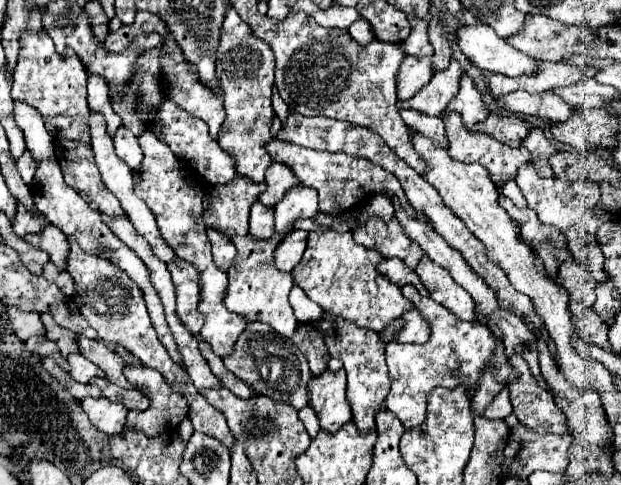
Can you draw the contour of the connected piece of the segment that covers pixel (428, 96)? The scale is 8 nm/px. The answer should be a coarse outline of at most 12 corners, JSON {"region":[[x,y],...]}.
{"region":[[453,59],[413,99],[409,109],[439,117],[457,95],[463,69]]}

